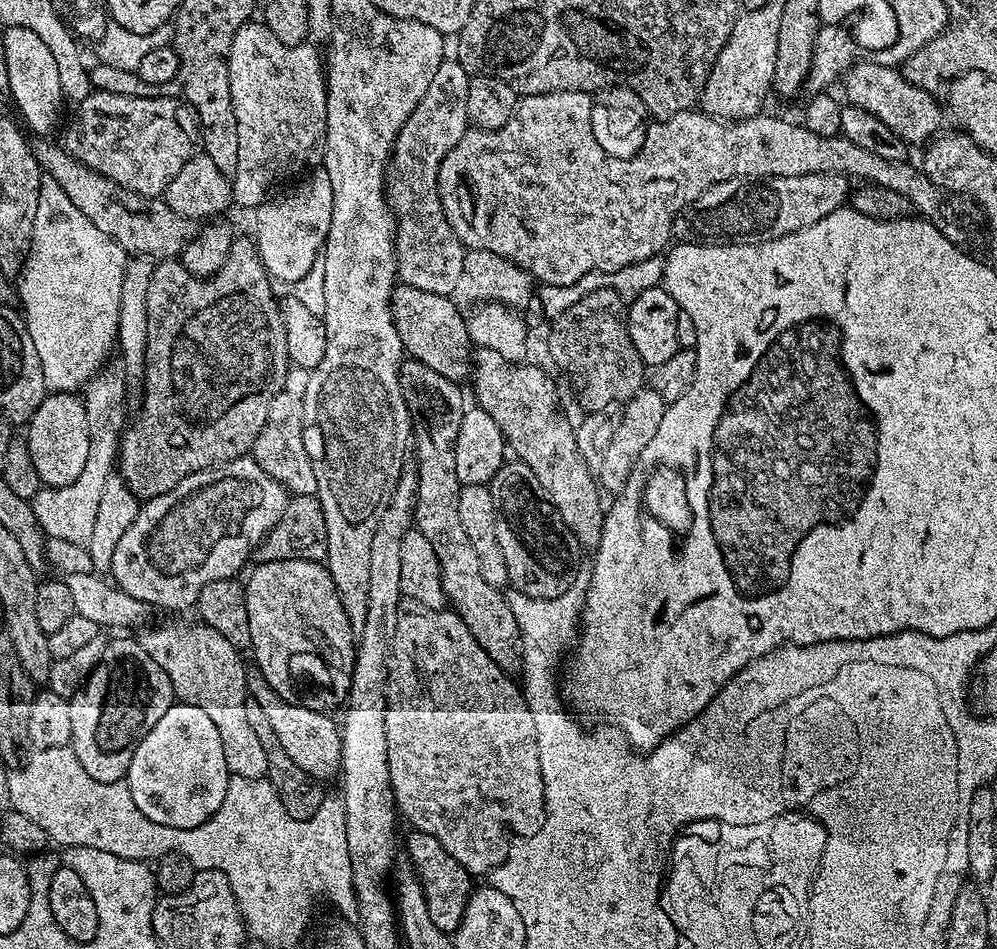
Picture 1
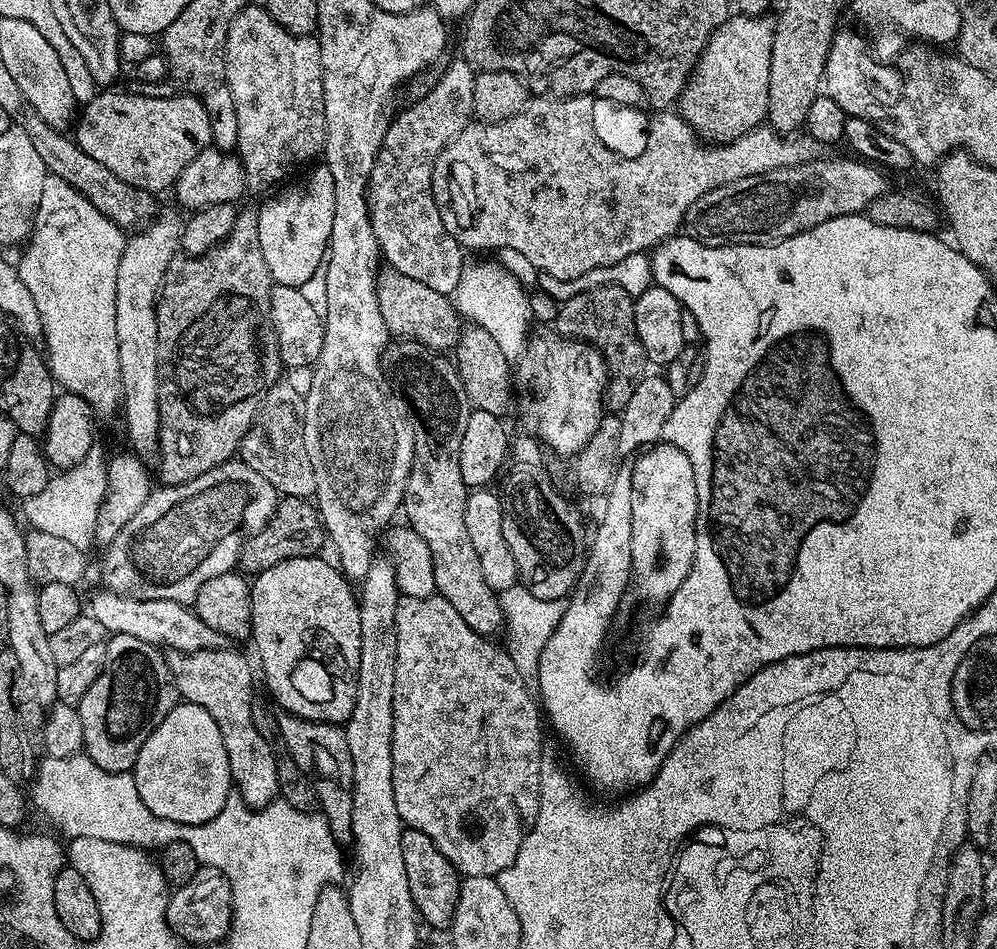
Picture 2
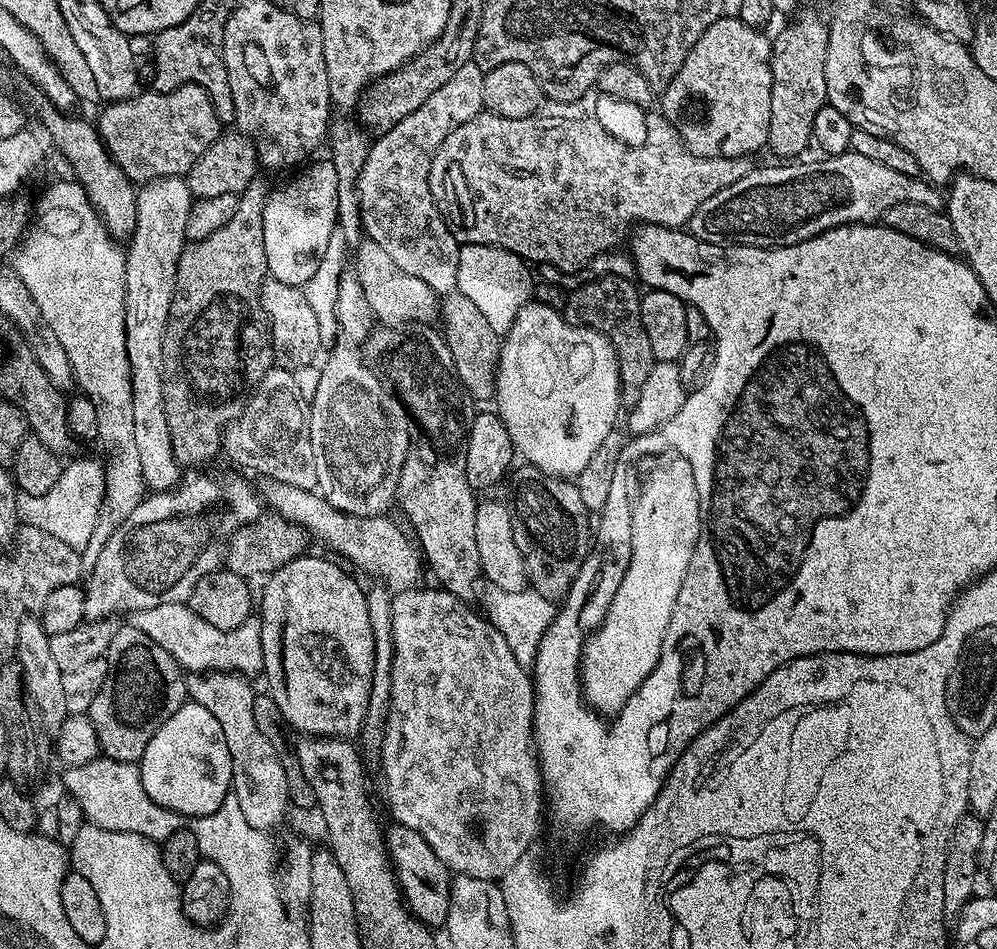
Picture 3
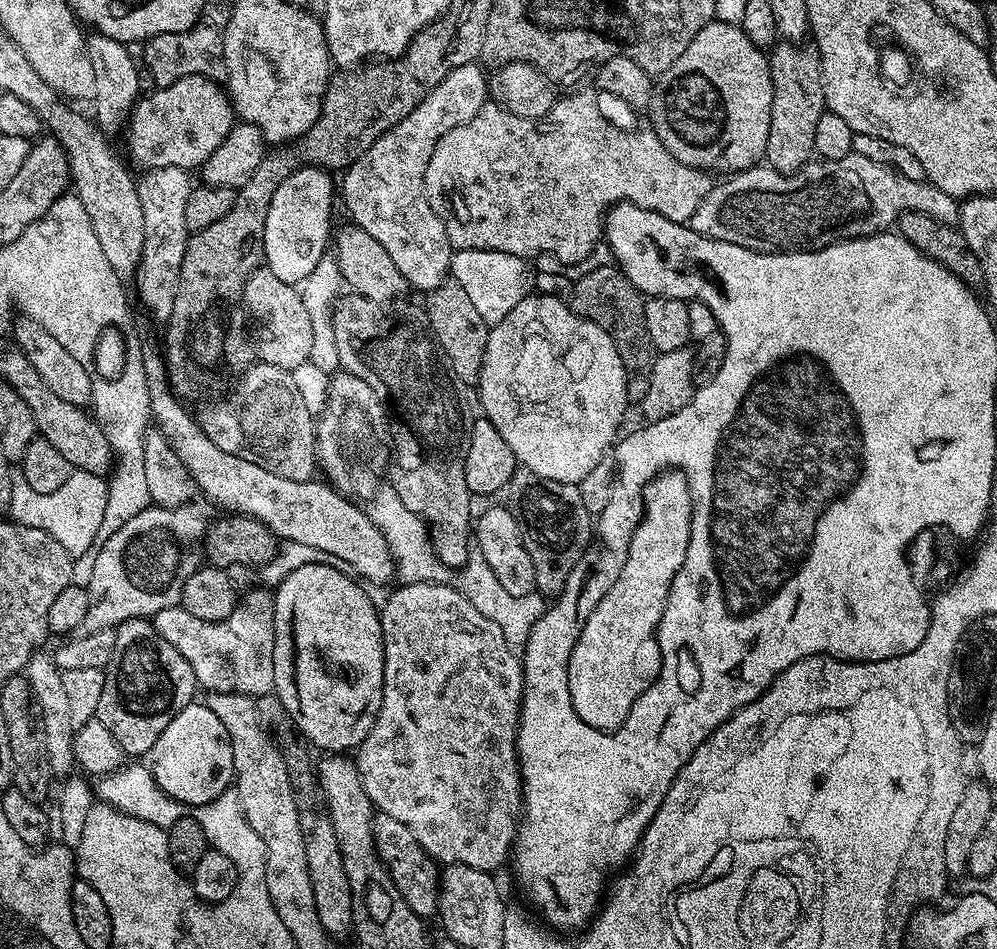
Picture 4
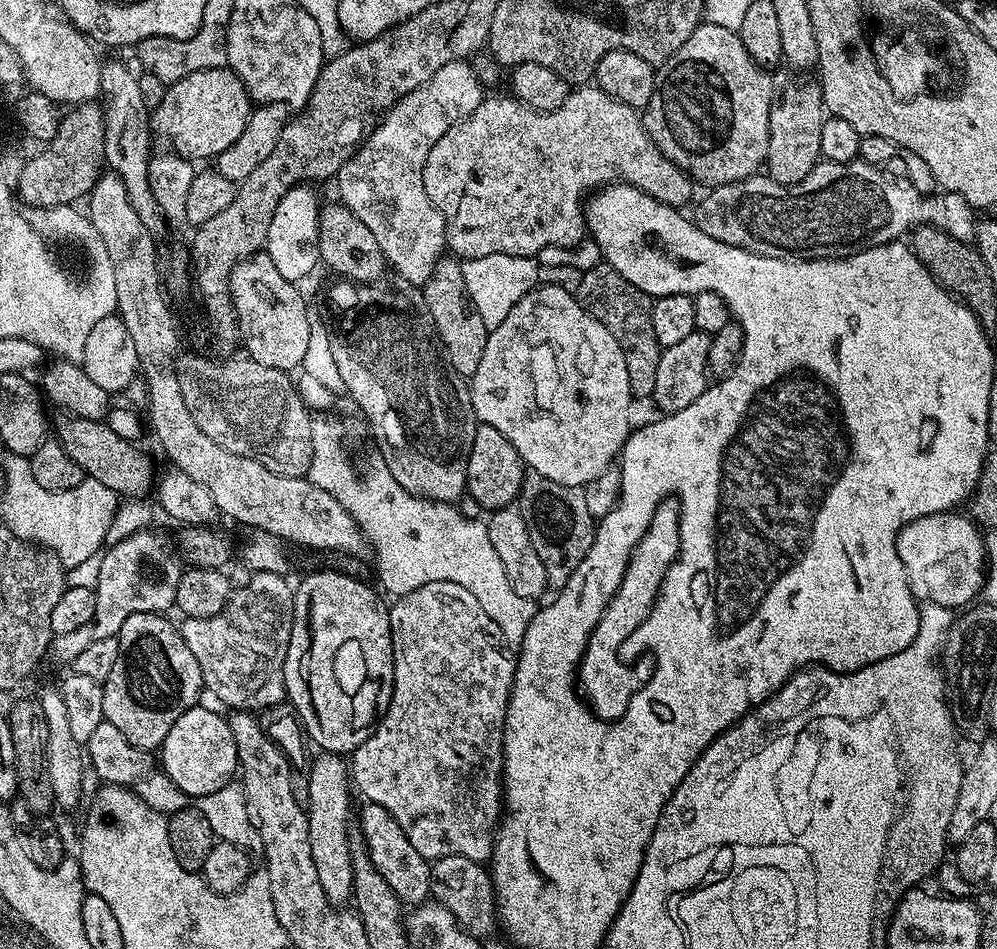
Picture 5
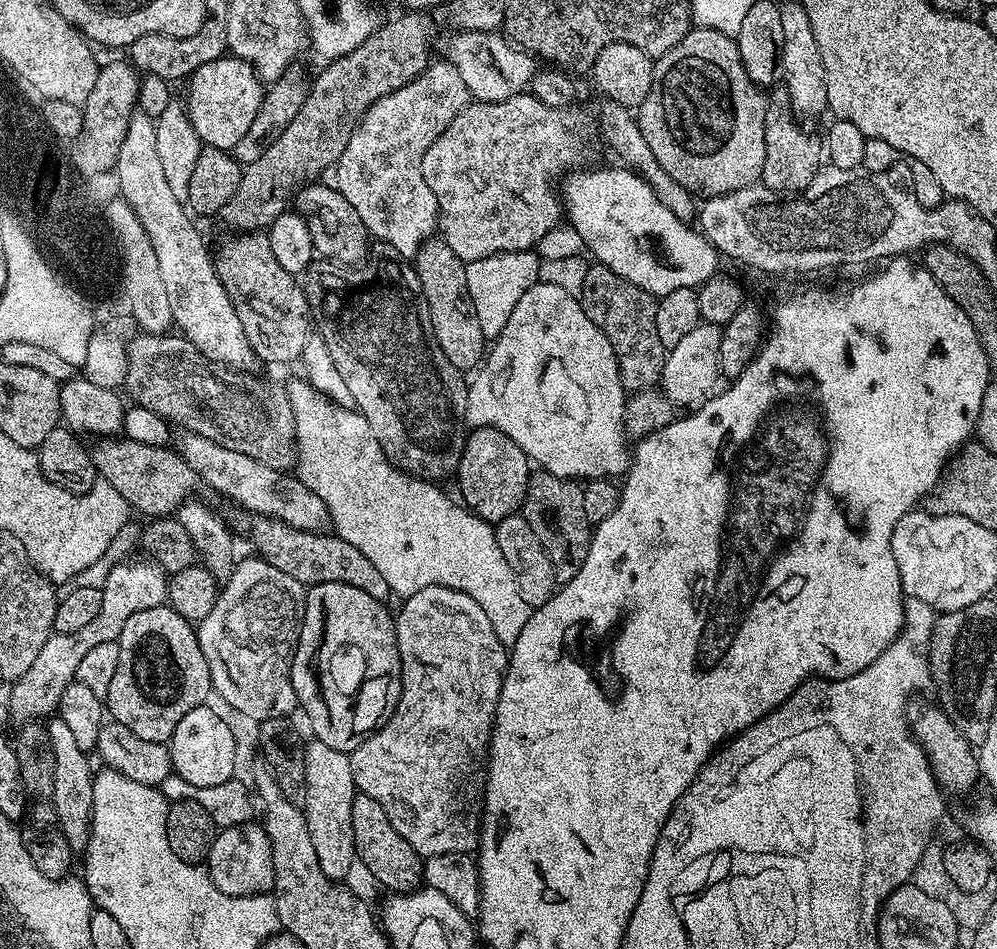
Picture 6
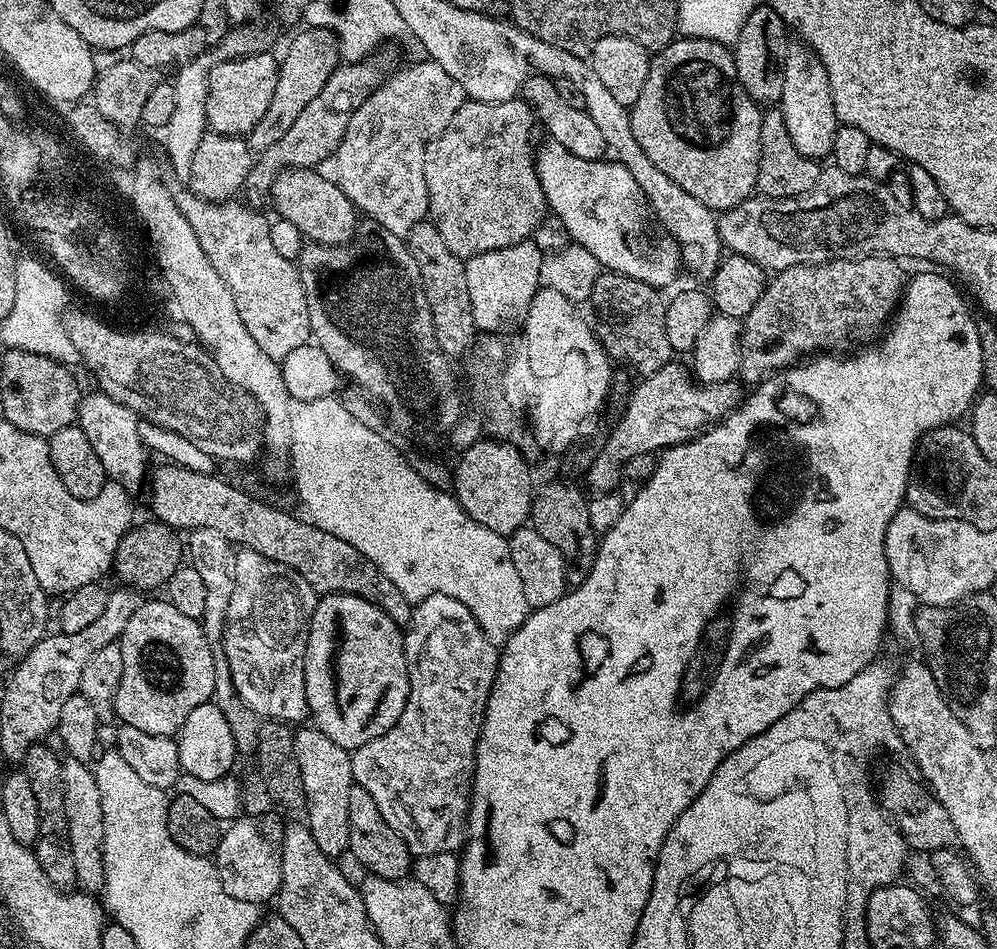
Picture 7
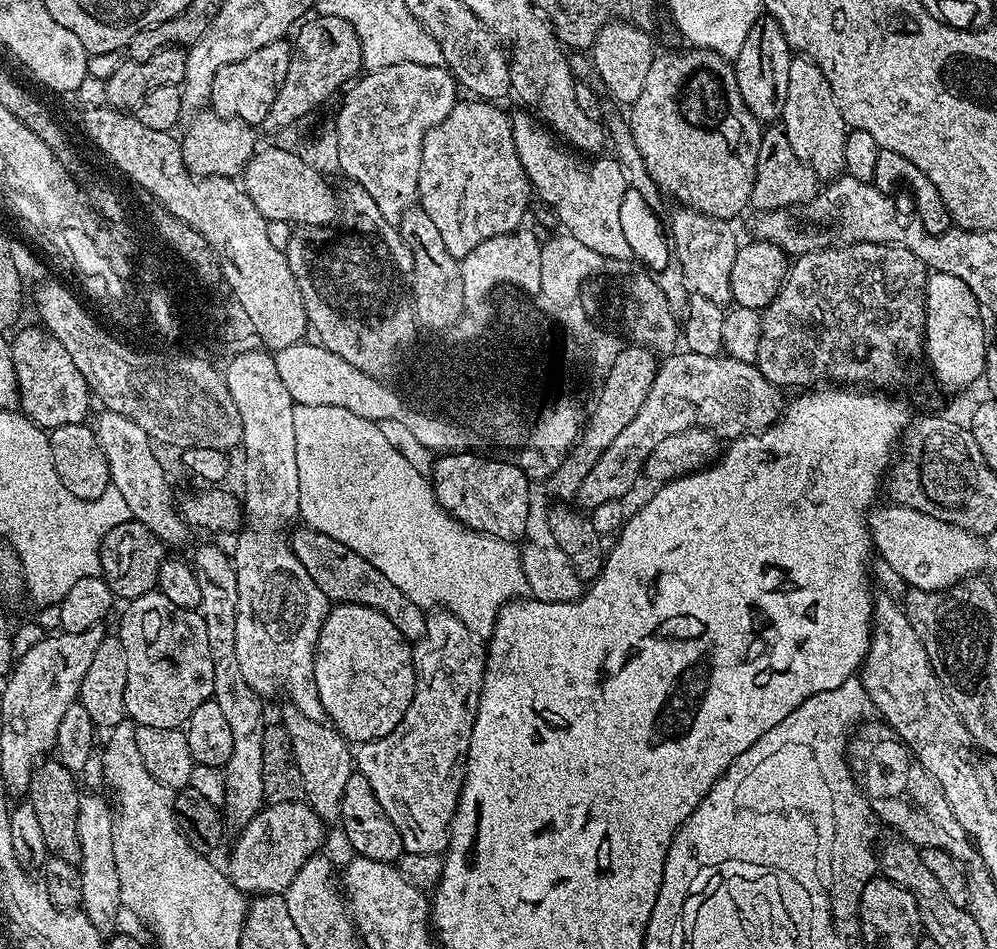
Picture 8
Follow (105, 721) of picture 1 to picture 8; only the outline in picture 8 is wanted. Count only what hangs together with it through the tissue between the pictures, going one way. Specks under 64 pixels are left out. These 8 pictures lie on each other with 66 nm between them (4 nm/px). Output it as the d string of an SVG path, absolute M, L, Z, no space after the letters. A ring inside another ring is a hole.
M153 590L127 601L124 617L120 620L118 635L122 650L126 650L126 702L124 711L133 725L141 728L179 728L187 725L190 714L202 706L202 702L213 699L214 658L210 658L210 641L206 639L206 622L199 611L174 606Z

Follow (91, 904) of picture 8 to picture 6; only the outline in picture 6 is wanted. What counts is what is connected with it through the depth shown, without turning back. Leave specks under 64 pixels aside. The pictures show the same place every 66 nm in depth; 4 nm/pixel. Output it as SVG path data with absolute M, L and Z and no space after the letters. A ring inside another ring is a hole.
M58 718L47 721L46 731L52 740L54 750L54 778L52 779L52 794L50 803L56 807L55 823L60 833L70 842L73 850L87 849L90 830L92 829L92 807L94 806L94 786L92 778L94 773L88 761L89 753L78 746L77 740L73 737L66 722Z

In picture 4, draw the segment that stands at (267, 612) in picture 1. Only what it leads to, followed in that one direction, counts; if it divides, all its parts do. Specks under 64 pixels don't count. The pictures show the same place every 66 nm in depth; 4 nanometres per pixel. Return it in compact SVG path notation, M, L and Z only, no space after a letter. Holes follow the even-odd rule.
M324 563L328 564L300 564L274 588L274 696L279 707L290 714L297 732L309 745L317 744L328 754L344 754L349 751L347 748L359 749L361 742L370 734L384 701L384 631L380 625L378 604L359 588L361 585L347 571L341 570L335 563Z

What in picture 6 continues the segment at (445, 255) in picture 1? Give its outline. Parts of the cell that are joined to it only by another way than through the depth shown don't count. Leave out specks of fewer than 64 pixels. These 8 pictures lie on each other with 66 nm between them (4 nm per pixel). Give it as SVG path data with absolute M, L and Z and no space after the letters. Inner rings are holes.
M447 62L436 63L429 63L421 76L386 94L386 98L366 110L366 114L357 122L354 134L350 134L350 142L346 142L346 150L342 150L342 158L334 169L335 188L342 198L346 198L346 202L350 202L350 206L354 206L369 237L376 239L377 236L381 245L391 248L402 258L415 257L417 250L437 235L440 207L434 198L434 190L430 190L430 186L426 186L426 178L422 178L422 158L426 158L426 150L434 146L438 134L442 134L442 130L446 130L446 126L458 118L470 100L466 85L454 66Z

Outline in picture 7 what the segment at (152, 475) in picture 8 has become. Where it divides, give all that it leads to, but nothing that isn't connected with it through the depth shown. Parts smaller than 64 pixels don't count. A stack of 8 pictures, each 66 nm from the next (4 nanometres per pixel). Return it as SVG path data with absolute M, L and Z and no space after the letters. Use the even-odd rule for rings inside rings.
M92 390L92 393L81 395L77 406L75 423L86 434L86 439L94 446L98 462L102 462L105 477L123 486L129 494L136 494L140 487L145 487L150 476L150 453L140 433L140 417L134 414L122 402L114 402L106 393Z

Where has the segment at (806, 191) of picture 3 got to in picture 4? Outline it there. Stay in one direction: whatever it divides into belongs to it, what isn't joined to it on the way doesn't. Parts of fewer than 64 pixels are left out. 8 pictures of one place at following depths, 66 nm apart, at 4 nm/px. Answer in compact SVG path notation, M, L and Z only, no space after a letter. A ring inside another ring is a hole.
M858 155L847 156L846 158L838 158L837 160L813 159L811 162L794 173L776 172L767 166L757 166L747 168L745 172L737 172L725 184L717 183L710 190L710 194L706 194L706 198L702 198L702 206L698 206L698 210L694 210L690 226L696 232L700 232L704 236L709 236L715 240L722 242L730 242L738 246L746 246L755 252L802 252L813 248L825 248L828 244L834 244L841 240L851 240L857 236L877 236L880 232L887 232L897 223L898 214L901 212L921 212L922 214L930 214L934 218L938 218L947 224L956 224L960 219L960 204L957 197L946 194L946 190L938 190L938 186L911 180L900 175L899 172L893 170L889 165L883 162L870 162L870 158L862 158Z

